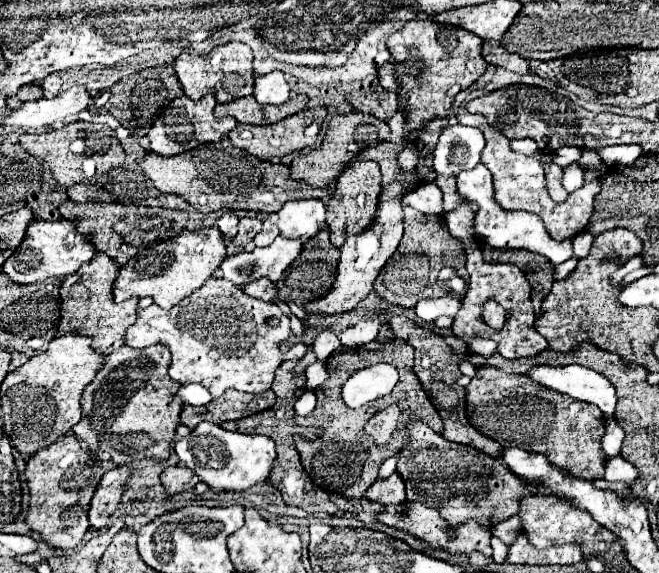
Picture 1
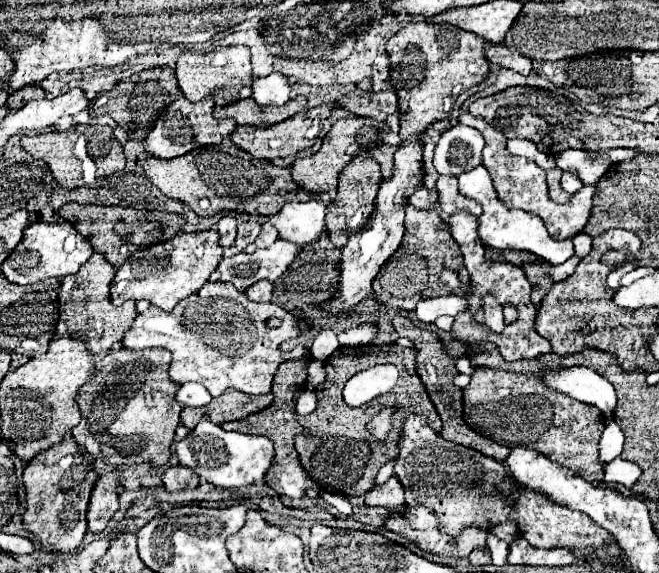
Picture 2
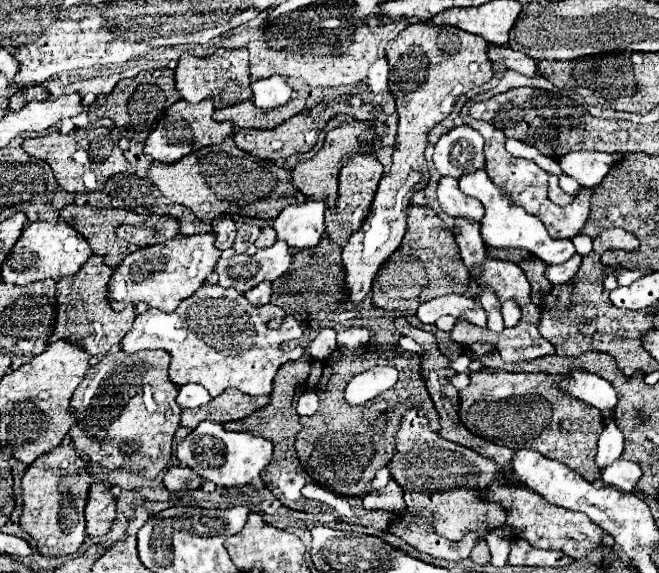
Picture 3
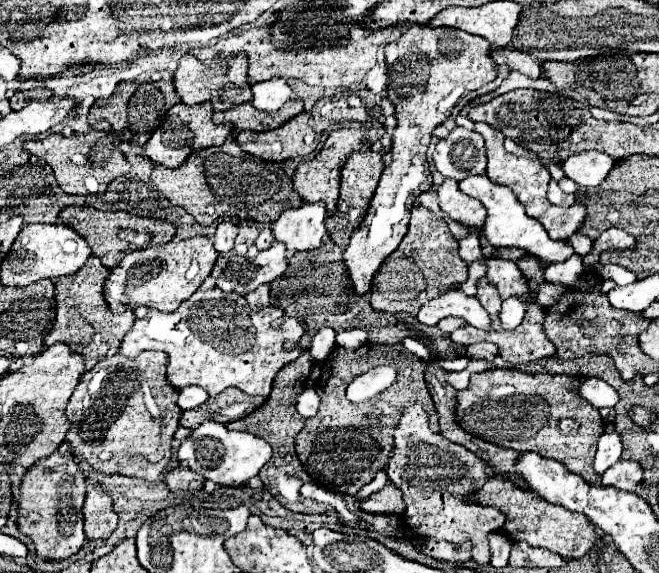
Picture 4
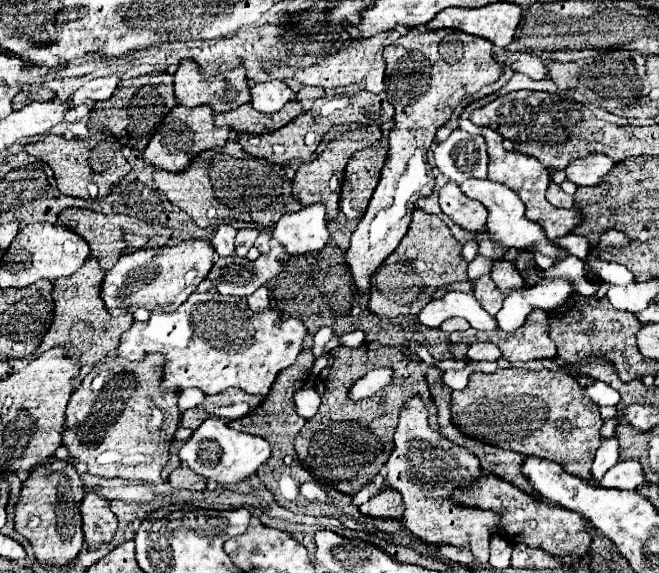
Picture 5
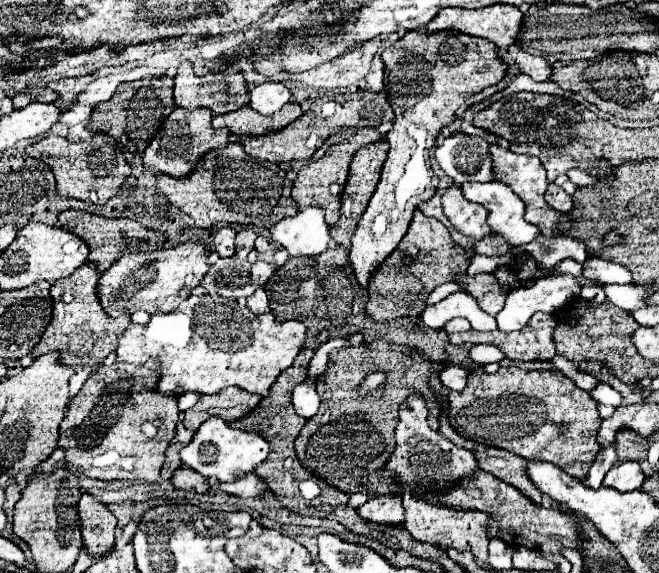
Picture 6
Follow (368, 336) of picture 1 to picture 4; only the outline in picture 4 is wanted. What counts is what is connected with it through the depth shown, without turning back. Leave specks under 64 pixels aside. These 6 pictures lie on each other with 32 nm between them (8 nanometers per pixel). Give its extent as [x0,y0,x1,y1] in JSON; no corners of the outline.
[336,328,366,350]

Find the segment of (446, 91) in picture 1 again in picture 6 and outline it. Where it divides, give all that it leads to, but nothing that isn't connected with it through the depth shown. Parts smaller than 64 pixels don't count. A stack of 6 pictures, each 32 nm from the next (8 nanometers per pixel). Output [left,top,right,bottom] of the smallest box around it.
[350,32,508,288]

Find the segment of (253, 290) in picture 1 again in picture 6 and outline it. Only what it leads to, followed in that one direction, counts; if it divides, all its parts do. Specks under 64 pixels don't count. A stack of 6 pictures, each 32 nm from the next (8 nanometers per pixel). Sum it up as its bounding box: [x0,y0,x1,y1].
[246,288,270,314]

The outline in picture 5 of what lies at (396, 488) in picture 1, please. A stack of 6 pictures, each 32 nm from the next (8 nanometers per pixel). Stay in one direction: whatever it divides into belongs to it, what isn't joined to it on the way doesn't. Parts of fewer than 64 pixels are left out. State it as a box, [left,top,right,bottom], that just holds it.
[358,488,404,520]

